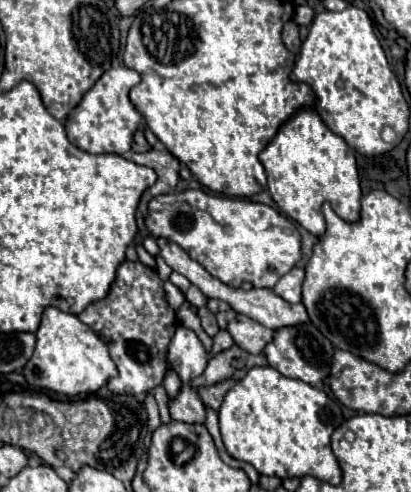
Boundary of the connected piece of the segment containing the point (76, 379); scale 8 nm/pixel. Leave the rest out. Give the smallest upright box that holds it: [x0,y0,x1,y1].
[24,308,118,396]

